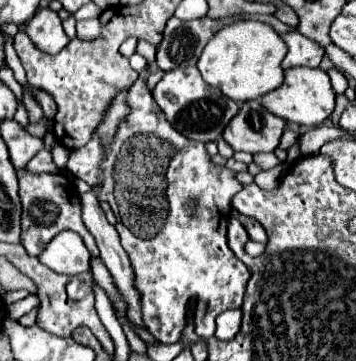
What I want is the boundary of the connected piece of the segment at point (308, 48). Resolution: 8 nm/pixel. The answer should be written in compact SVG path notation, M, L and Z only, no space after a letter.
M297 30L285 32L281 34L281 38L285 40L289 52L283 60L283 68L295 68L295 66L309 66L309 68L317 68L321 64L321 58L325 54L325 48L321 48L317 42L309 40L307 36L299 34Z

